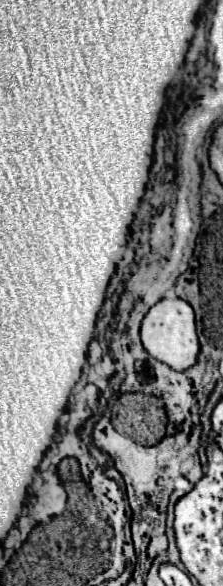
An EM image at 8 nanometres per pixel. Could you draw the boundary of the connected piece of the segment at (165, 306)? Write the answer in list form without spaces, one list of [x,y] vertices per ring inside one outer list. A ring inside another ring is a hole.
[[[177,297],[161,299],[157,305],[153,305],[149,309],[149,313],[143,319],[141,341],[151,357],[169,365],[171,369],[175,369],[175,371],[191,369],[197,363],[197,355],[201,351],[199,337],[197,337],[197,325],[195,325],[195,313],[193,313],[191,305]]]

